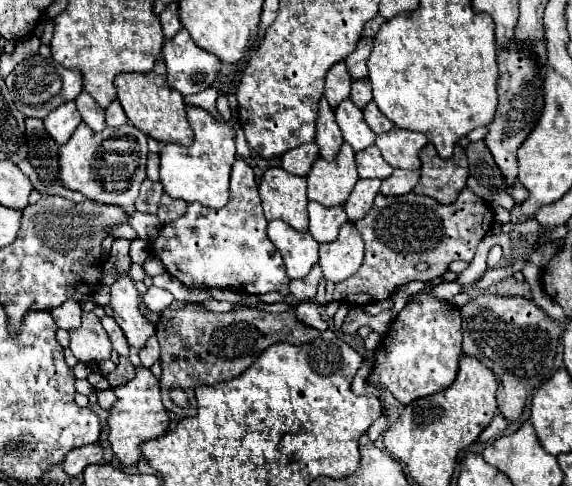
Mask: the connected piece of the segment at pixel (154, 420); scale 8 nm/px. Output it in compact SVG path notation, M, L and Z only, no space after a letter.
M136 367L136 377L132 381L128 381L126 385L116 387L114 393L116 393L118 401L110 409L110 417L108 417L110 445L122 465L134 465L142 459L142 451L140 451L142 443L158 439L168 431L170 415L162 405L158 379L146 367Z

